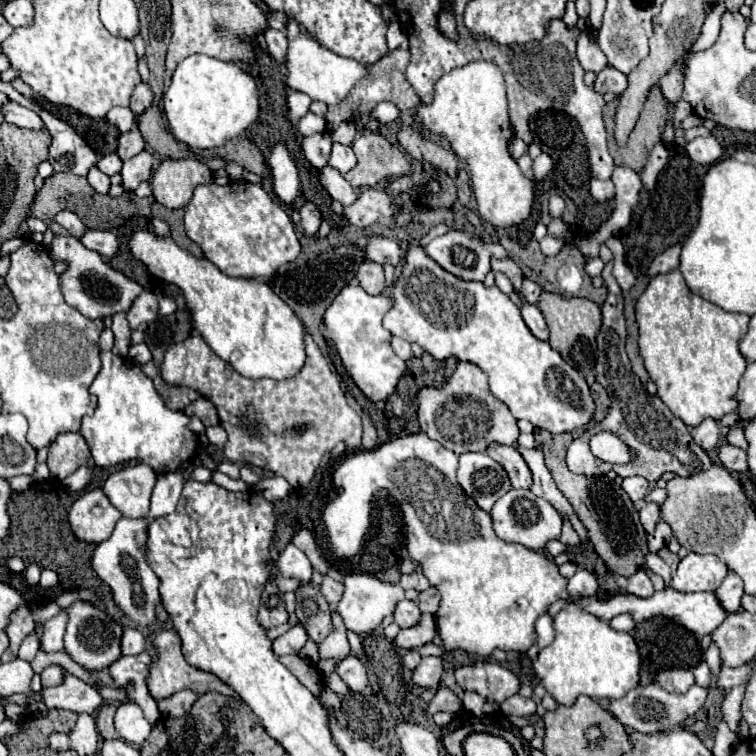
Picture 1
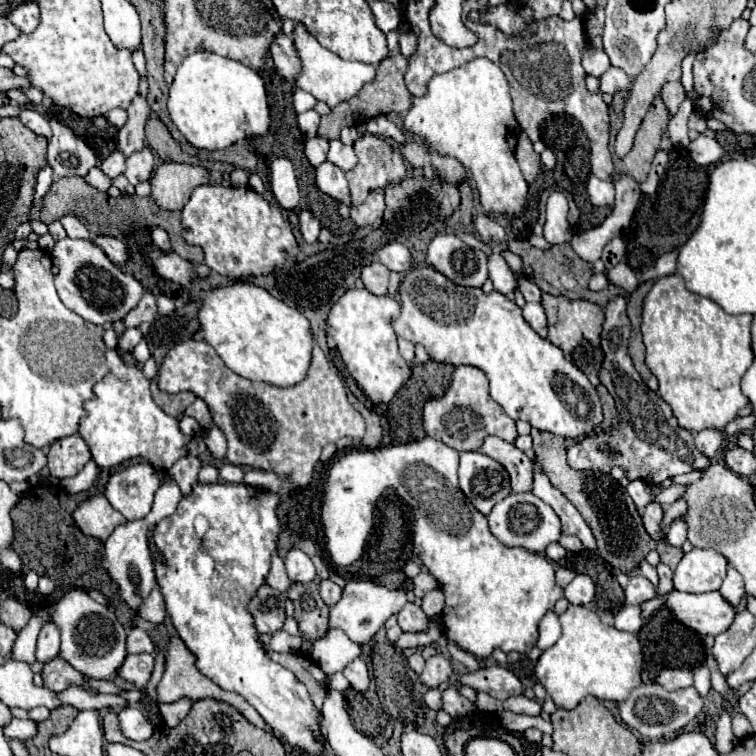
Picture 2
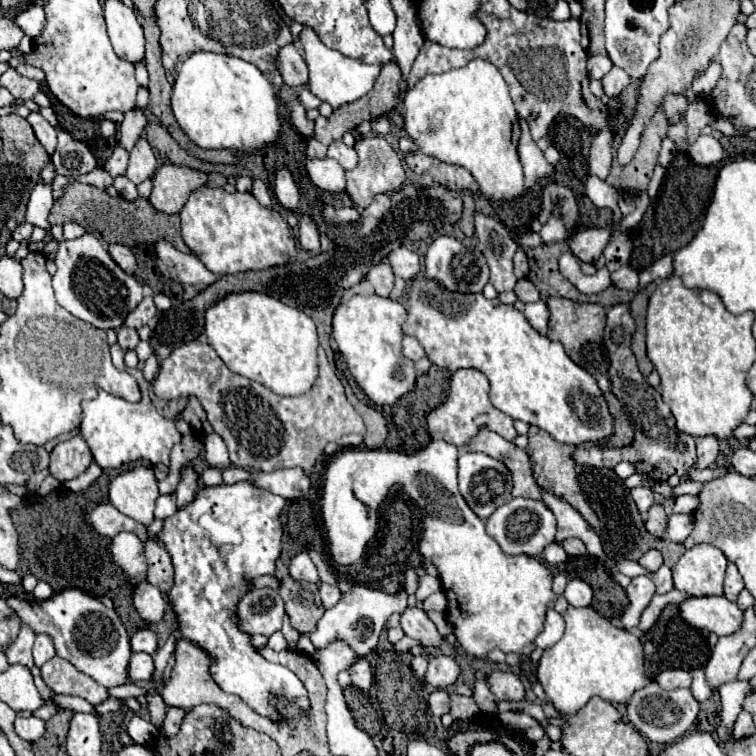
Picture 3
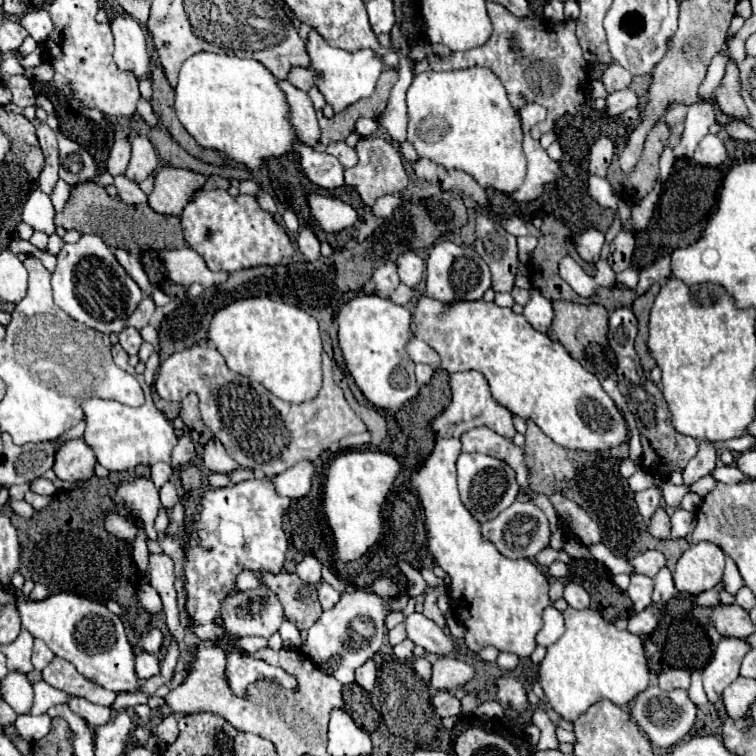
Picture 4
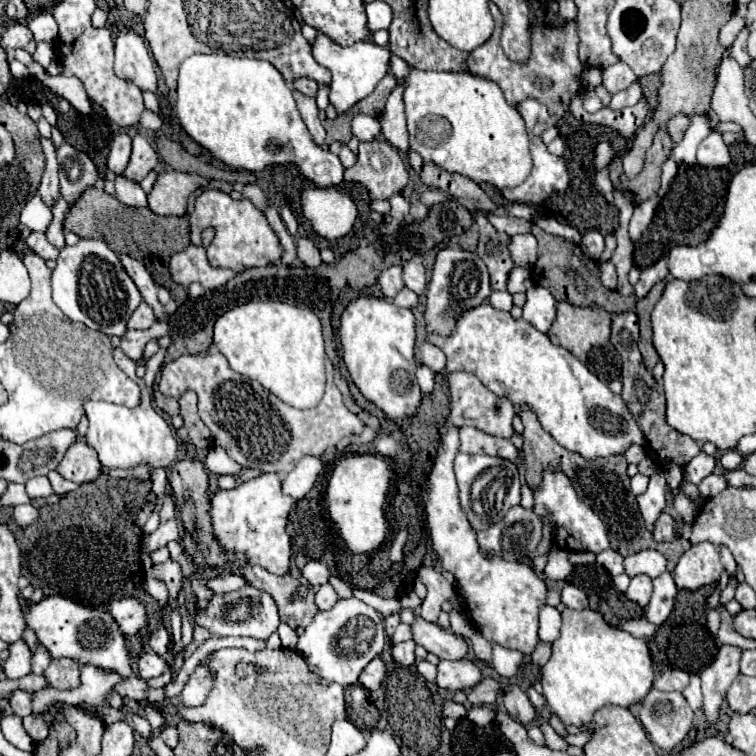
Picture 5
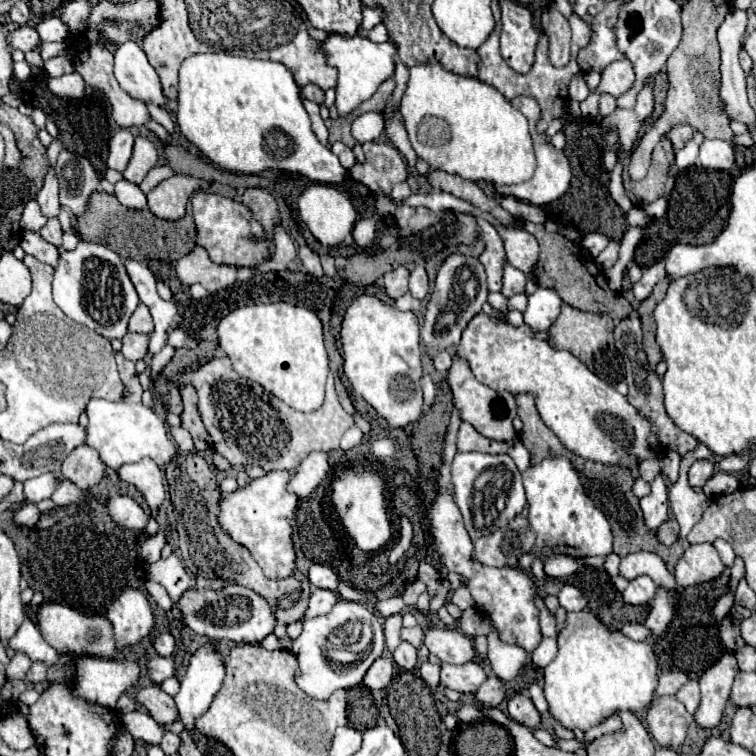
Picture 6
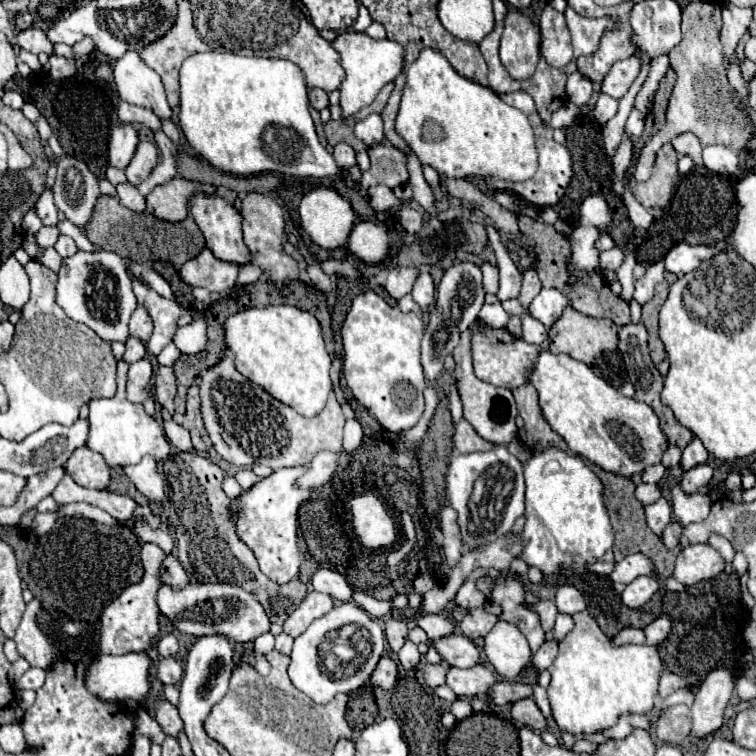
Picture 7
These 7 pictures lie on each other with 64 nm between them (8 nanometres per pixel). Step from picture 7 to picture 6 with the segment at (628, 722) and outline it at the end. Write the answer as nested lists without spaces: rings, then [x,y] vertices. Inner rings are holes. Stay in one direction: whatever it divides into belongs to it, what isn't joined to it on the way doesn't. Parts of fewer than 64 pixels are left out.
[[[618,714],[612,716],[612,718],[608,718],[604,724],[600,724],[600,726],[596,726],[596,728],[588,730],[584,742],[596,740],[596,738],[600,738],[600,736],[604,736],[604,734],[612,734],[612,732],[622,732],[622,720],[620,720]]]

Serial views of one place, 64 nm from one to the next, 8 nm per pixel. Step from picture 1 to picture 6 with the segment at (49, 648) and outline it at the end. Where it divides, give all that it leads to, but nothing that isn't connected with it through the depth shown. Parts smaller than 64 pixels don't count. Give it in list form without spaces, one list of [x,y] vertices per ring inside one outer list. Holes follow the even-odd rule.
[[[34,662],[32,668],[26,672],[24,676],[24,682],[28,684],[38,684],[38,682],[46,682],[46,666],[42,662]]]

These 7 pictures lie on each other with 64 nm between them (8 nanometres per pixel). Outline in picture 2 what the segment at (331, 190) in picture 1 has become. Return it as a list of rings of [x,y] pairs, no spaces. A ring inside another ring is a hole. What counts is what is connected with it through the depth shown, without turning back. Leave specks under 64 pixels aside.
[[[322,162],[320,166],[314,168],[314,180],[318,182],[318,188],[326,192],[328,196],[340,200],[342,204],[350,204],[350,194],[348,194],[348,182],[344,178],[344,170],[340,170],[332,162]]]

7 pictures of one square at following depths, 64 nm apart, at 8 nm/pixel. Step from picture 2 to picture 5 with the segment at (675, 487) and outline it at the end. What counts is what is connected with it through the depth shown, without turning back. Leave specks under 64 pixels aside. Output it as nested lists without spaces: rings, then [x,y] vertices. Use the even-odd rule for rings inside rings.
[[[718,472],[718,474],[710,474],[710,476],[706,476],[706,478],[698,484],[698,490],[700,490],[702,496],[710,498],[710,496],[716,496],[718,492],[722,492],[726,486],[728,486],[728,482],[726,482],[724,474]]]

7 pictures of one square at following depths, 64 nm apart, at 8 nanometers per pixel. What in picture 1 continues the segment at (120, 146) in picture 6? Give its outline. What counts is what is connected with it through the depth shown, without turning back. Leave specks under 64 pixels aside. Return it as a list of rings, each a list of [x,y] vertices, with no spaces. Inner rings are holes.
[[[114,152],[114,154],[106,154],[104,158],[100,158],[96,166],[98,166],[104,174],[114,176],[114,174],[118,174],[118,172],[122,170],[122,160],[120,160],[120,156]]]

